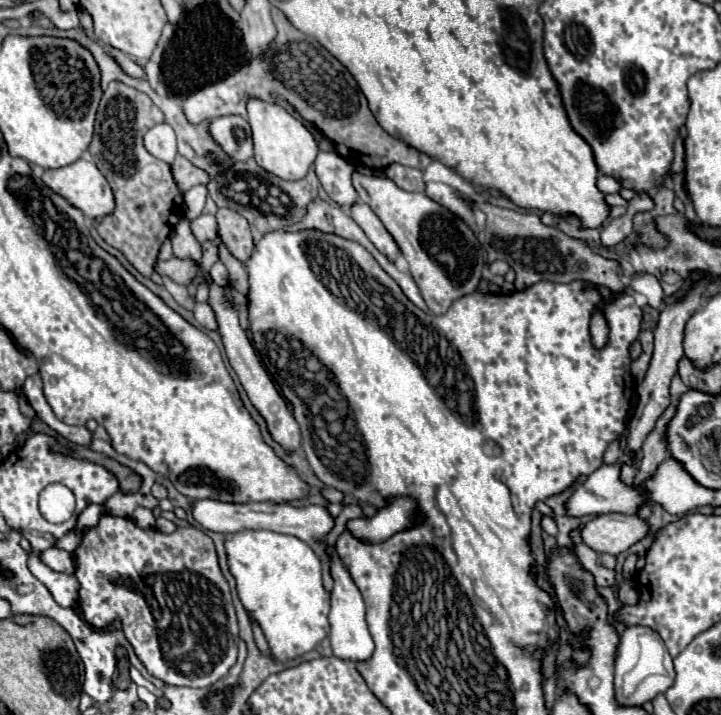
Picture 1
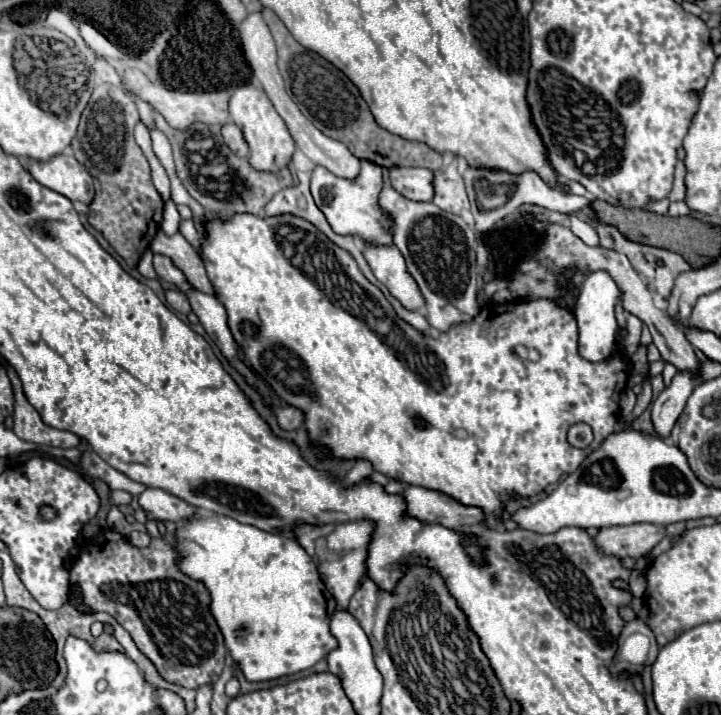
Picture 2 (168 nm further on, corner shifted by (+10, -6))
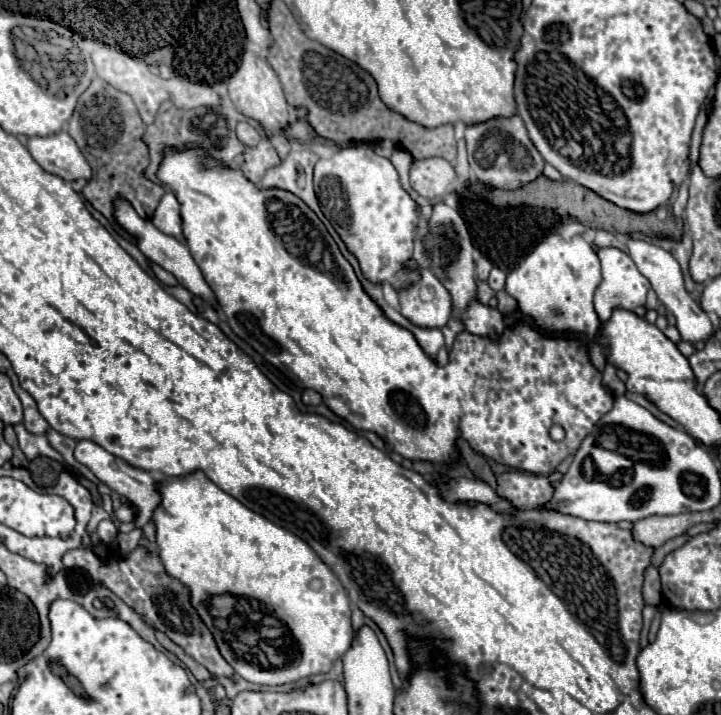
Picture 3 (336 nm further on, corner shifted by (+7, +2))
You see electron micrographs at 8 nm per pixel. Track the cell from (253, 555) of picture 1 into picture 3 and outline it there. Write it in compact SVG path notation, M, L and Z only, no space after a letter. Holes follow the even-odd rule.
M201 472L187 478L165 478L159 482L159 492L163 502L155 510L153 522L157 526L161 562L169 576L191 588L193 606L215 636L219 652L233 670L247 682L263 686L279 686L303 676L329 672L333 660L341 658L351 646L351 606L345 588L341 588L337 576L333 576L331 568L313 552L313 548L293 532L287 532L245 508ZM215 596L227 598L225 610L231 610L229 616L225 616L225 612L221 612L223 618L211 616L209 602Z

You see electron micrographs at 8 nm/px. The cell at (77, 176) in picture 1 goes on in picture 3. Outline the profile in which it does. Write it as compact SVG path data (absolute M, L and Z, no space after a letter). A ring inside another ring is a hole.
M67 132L47 138L29 138L27 150L33 160L45 170L63 180L91 180L91 168Z

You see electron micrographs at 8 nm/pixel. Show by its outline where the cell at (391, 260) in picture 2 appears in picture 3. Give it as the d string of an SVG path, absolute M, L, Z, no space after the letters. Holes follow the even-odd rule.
M421 268L421 280L413 288L405 288L397 296L401 314L417 326L443 328L451 318L451 296L427 268Z

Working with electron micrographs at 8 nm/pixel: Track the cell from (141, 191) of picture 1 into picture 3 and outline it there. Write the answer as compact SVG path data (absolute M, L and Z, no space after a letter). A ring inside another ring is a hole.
M95 78L91 86L81 94L73 118L67 122L65 130L77 142L85 158L89 158L87 162L95 172L91 184L83 188L83 196L95 210L99 210L111 222L111 226L125 240L135 244L135 236L125 232L125 228L121 228L113 216L115 202L127 200L143 220L149 220L165 190L163 186L157 186L155 182L145 178L145 168L149 164L149 148L147 142L143 140L145 124L141 122L131 96L113 88L111 84L105 84L105 80ZM81 122L83 122L83 144L81 144Z

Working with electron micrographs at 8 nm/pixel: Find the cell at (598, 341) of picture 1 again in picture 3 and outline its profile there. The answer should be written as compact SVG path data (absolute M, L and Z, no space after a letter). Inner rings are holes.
M601 248L601 250L597 250L597 256L601 262L601 270L603 270L603 280L595 292L595 312L597 312L599 320L601 322L609 320L609 316L613 316L613 312L617 308L633 310L637 306L641 306L645 302L645 296L651 286L649 286L649 280L637 270L633 260L617 248Z

